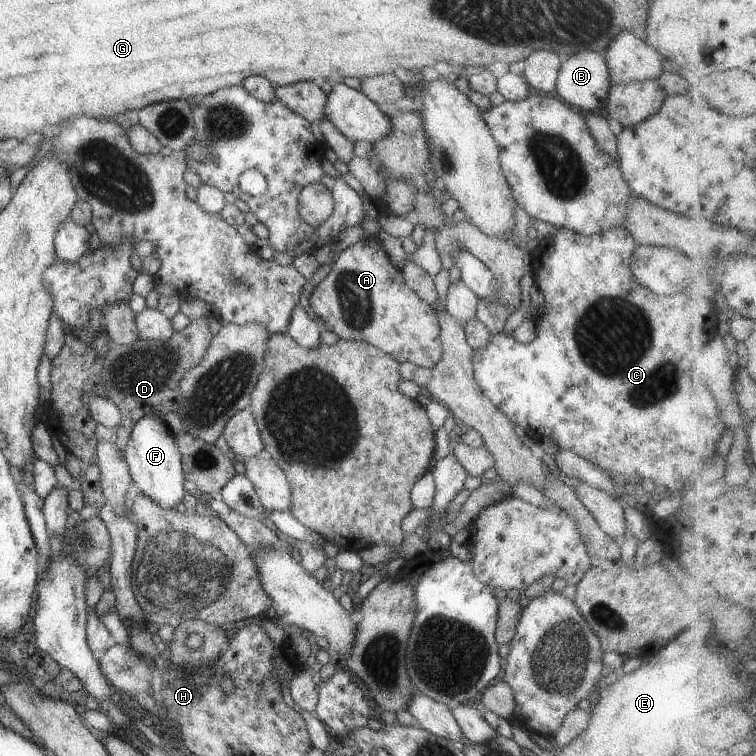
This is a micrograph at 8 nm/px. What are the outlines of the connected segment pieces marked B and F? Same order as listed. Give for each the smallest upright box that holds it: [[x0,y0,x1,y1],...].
[[554,51,610,113],[123,415,183,509]]

